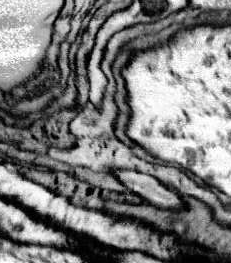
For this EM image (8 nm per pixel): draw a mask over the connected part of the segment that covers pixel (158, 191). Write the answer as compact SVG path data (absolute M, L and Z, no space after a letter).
M114 169L114 177L132 193L140 195L144 201L164 207L164 209L182 209L182 201L178 195L170 189L166 189L158 179L152 175L140 173L140 171L130 171L130 169Z

